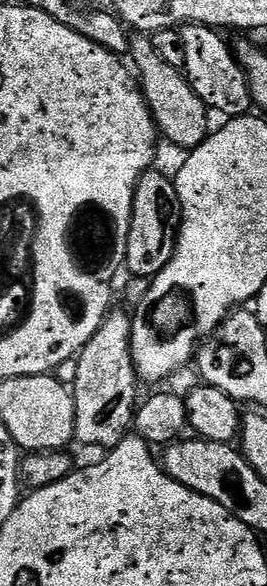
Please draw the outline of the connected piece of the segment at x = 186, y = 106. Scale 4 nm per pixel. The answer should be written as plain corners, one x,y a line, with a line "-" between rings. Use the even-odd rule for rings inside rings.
134,36
129,41
128,58
134,61
133,69
136,71
137,81
140,83
146,105
150,108
150,115
153,116
154,124
158,127
161,137
165,141
167,138
174,146
186,146
185,148
199,146
208,133
208,127
206,127
208,108
190,87
185,73
172,68
160,57
160,52
156,52
154,47
153,37

